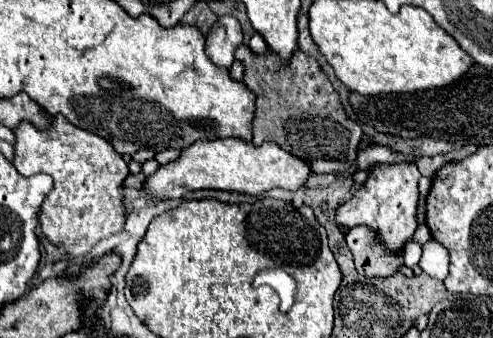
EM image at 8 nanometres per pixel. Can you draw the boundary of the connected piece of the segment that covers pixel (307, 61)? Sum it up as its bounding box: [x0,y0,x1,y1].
[236,44,362,174]

